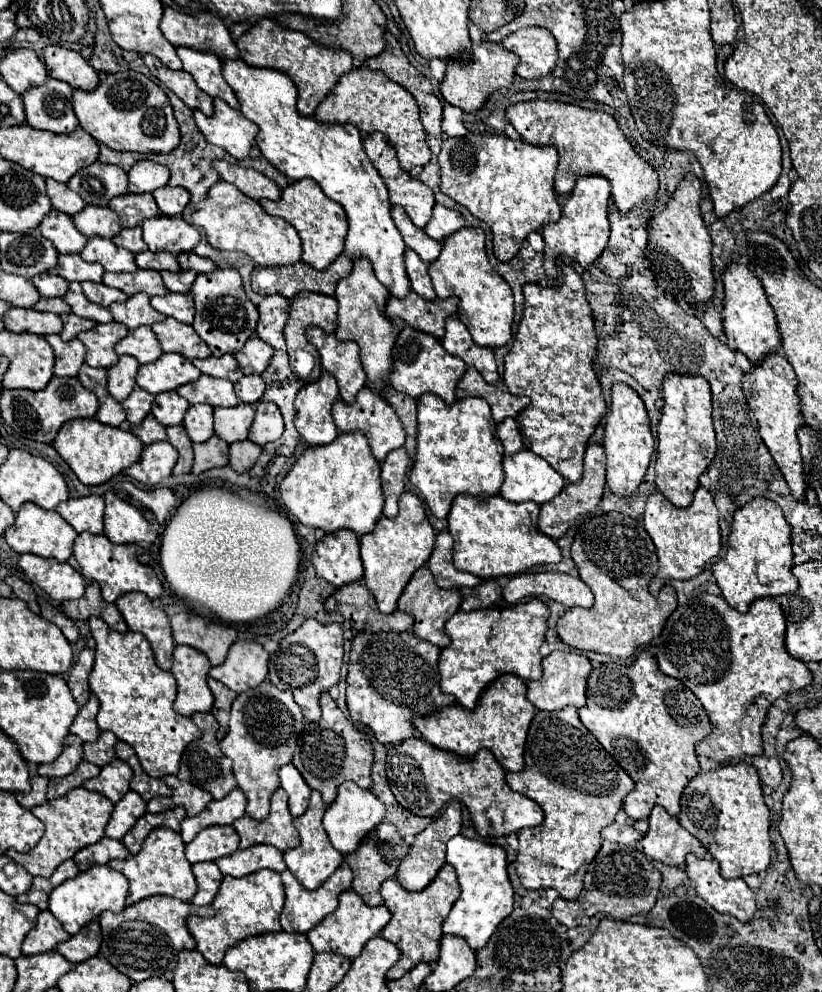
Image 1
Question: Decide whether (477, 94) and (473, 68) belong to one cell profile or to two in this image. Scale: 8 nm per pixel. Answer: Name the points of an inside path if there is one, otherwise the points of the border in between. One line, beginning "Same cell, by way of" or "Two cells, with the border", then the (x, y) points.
Same cell, by way of (477, 82)

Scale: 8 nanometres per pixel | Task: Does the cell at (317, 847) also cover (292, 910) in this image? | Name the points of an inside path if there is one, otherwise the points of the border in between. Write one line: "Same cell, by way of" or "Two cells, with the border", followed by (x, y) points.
Two cells, with the border (287, 870), (293, 874), (293, 877), (305, 889), (314, 891), (321, 887), (344, 862)

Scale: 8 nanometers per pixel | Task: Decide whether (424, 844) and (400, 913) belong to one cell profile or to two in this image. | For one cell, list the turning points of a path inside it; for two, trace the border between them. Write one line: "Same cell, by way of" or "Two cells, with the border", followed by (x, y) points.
Two cells, with the border (396, 878), (403, 886), (403, 889), (421, 891), (421, 889), (424, 889), (433, 881), (441, 867), (444, 867), (446, 864)

